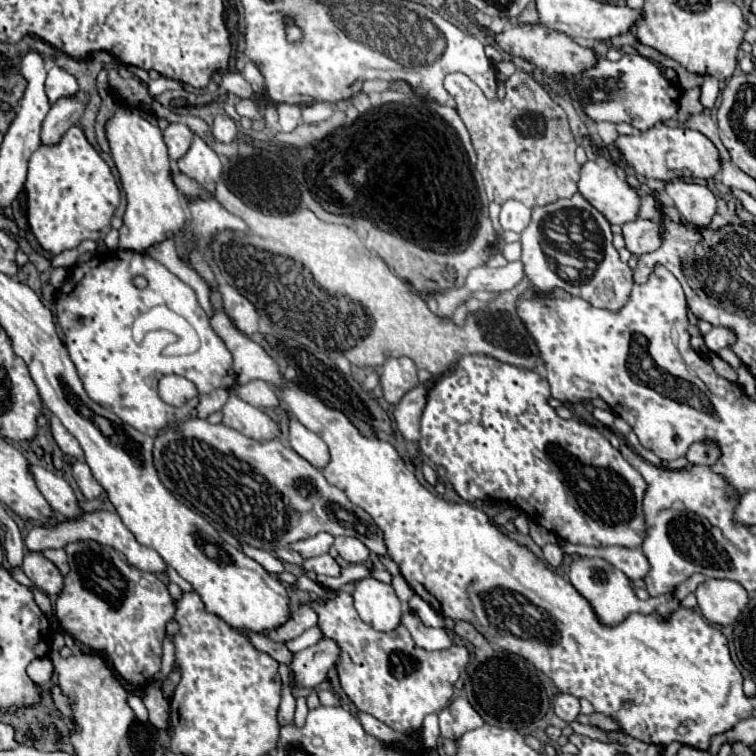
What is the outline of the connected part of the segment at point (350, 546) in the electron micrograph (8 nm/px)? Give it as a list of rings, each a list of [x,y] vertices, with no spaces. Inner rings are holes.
[[[339,536],[335,538],[335,548],[339,552],[339,556],[351,564],[361,564],[367,560],[369,556],[369,548],[357,540],[357,538],[345,538],[345,536]]]

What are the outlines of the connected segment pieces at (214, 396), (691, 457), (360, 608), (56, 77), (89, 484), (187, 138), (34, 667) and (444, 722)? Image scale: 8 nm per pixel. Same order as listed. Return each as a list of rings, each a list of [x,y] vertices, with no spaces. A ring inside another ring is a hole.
[[[221,388],[221,390],[213,390],[211,394],[201,396],[201,402],[199,402],[199,406],[197,406],[197,416],[199,416],[199,418],[207,418],[207,416],[211,416],[213,412],[219,412],[219,410],[223,408],[227,396],[229,396],[229,392],[223,390],[223,388]]]
[[[709,440],[709,442],[697,442],[689,446],[687,452],[687,460],[691,464],[705,464],[705,466],[713,466],[721,456],[721,450],[717,448],[717,442]]]
[[[363,578],[355,584],[355,608],[363,622],[381,632],[391,632],[401,622],[401,602],[391,584]]]
[[[51,66],[47,72],[47,82],[45,82],[45,92],[51,102],[55,102],[61,96],[73,96],[79,92],[77,80],[73,74],[59,66]]]
[[[75,462],[73,464],[73,478],[79,484],[79,488],[81,488],[81,492],[83,492],[83,496],[87,500],[103,496],[101,484],[97,484],[97,480],[93,478],[93,474],[91,474],[91,470],[89,470],[89,466],[85,462]]]
[[[169,124],[163,130],[163,138],[165,138],[167,150],[169,150],[169,158],[179,160],[189,150],[189,144],[193,140],[193,132],[185,124]]]
[[[49,656],[33,660],[29,664],[29,668],[27,668],[27,674],[35,684],[49,684],[51,682],[51,674],[53,674],[53,664],[51,664]]]
[[[455,698],[447,708],[443,708],[439,712],[439,726],[441,726],[441,736],[443,738],[455,740],[465,732],[483,726],[483,720],[473,710],[469,700]]]

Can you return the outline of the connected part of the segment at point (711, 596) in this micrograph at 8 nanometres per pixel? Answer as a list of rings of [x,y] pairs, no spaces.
[[[707,578],[695,590],[701,614],[717,626],[727,626],[735,622],[739,612],[749,602],[747,592],[741,584],[733,580]]]

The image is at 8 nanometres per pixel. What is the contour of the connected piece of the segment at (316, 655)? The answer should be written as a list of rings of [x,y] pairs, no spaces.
[[[319,640],[315,646],[309,646],[297,654],[293,654],[293,658],[289,662],[289,674],[291,674],[295,688],[315,688],[317,684],[321,684],[325,680],[325,674],[329,672],[329,668],[337,662],[337,658],[339,658],[339,646],[333,640]]]

